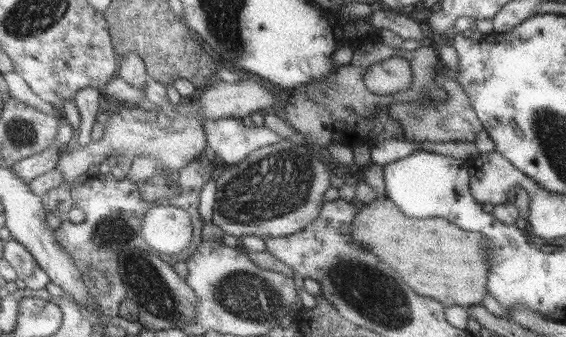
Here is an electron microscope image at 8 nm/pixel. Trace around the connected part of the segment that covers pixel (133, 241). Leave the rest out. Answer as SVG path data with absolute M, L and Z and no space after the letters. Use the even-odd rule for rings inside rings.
M149 155L133 156L124 179L117 180L110 173L105 175L97 173L87 181L70 188L73 206L83 213L85 219L81 223L74 224L64 217L59 227L53 231L55 242L72 259L76 271L84 282L88 280L90 271L101 273L109 282L109 291L105 295L101 295L93 287L93 283L86 282L86 285L89 295L93 297L94 307L110 321L117 321L119 307L126 298L125 286L116 269L119 253L131 249L146 251L148 247L140 235L141 219L144 219L145 212L153 206L153 203L141 198L137 184L143 183L153 174L160 173L163 170L161 164L161 161Z

